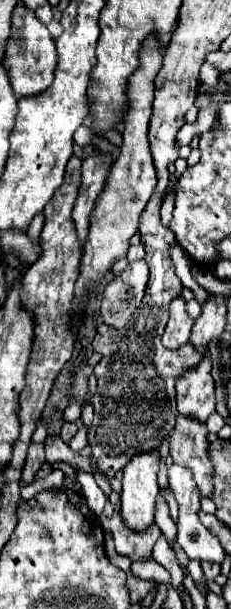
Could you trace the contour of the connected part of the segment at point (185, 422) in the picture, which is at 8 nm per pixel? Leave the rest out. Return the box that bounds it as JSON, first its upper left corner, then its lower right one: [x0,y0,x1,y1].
[170,415,214,497]

